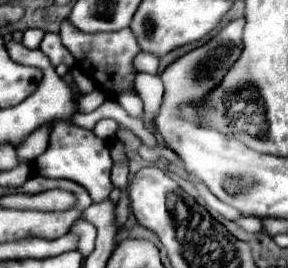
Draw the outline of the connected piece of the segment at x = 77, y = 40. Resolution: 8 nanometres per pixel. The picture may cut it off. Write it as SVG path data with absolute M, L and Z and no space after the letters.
M63 19L59 35L61 35L63 45L75 57L77 67L85 71L87 75L91 75L109 97L115 99L123 91L133 91L133 81L137 75L133 61L139 53L139 45L131 29L121 29L115 33L83 33L83 31L77 31L77 27L69 23L69 19Z

